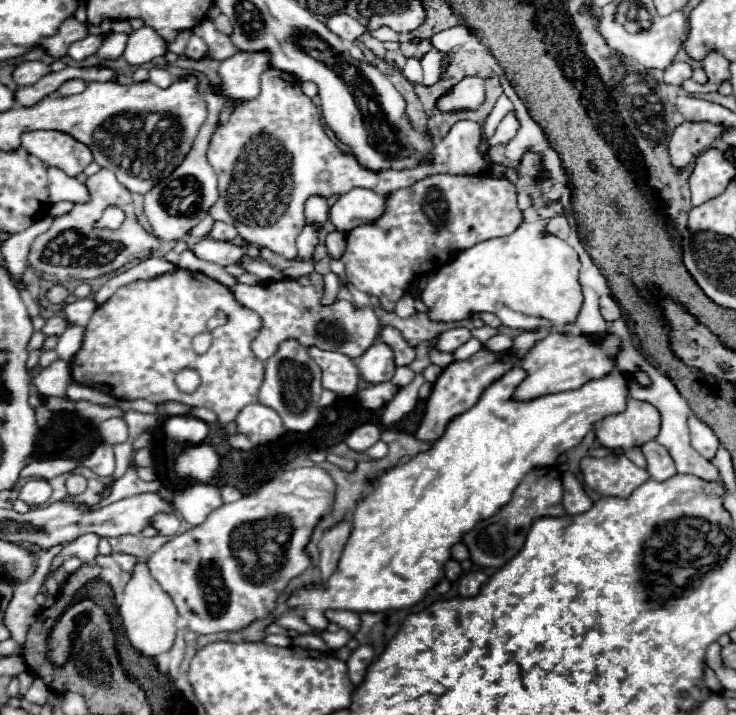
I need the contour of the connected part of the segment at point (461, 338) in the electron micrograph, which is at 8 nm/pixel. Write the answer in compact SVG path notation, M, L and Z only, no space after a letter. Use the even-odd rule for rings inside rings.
M457 326L457 328L445 330L445 332L441 334L437 348L443 350L443 352L455 352L455 350L457 350L461 344L465 344L469 338L471 338L471 330L469 330L469 328L463 328L463 326Z

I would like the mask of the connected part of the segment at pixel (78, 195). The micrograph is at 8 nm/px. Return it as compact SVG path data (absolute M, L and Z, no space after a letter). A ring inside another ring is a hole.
M49 168L49 176L51 176L51 196L49 196L51 204L59 200L69 200L73 204L89 202L91 196L83 178L71 178L59 168Z

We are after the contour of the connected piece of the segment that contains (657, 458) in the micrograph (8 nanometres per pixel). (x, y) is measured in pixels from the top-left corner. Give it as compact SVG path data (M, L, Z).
M655 440L647 442L641 446L641 452L647 458L647 470L651 474L653 480L657 482L665 482L669 478L673 478L677 474L673 458L669 456L669 452L665 452L665 448L661 444L657 444Z

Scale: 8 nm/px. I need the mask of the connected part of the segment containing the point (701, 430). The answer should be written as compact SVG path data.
M691 414L689 416L689 432L691 432L691 444L693 444L693 448L701 456L705 456L707 460L713 460L715 454L717 454L717 450L719 450L719 440L713 434L713 430L705 422L697 420L697 416Z

